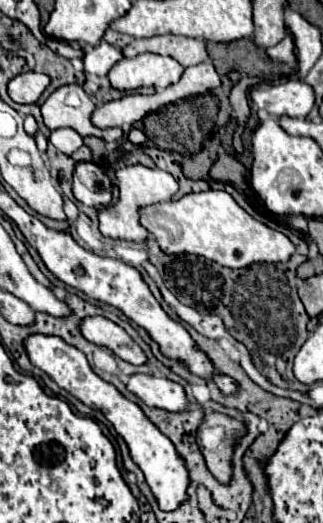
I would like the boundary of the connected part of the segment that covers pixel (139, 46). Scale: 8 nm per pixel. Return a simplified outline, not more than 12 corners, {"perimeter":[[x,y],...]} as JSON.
{"perimeter":[[159,35],[133,39],[125,57],[145,51],[183,67],[209,59],[203,39]]}

